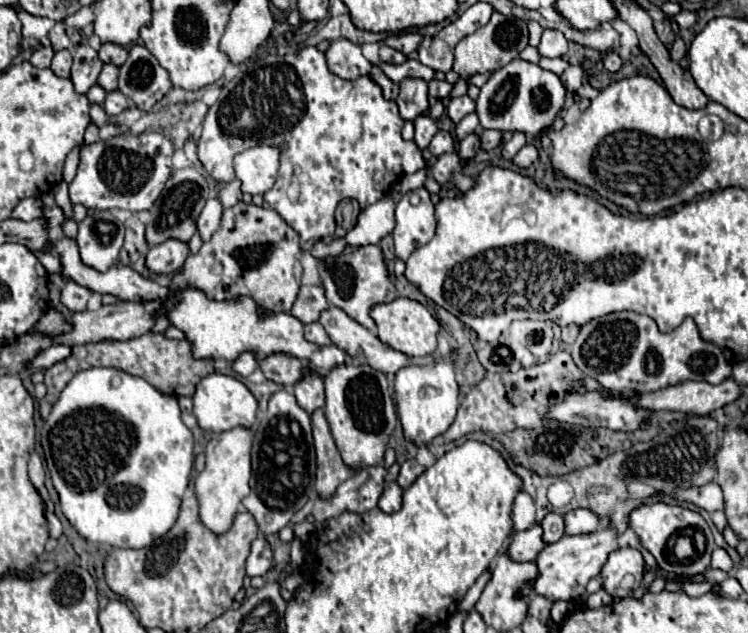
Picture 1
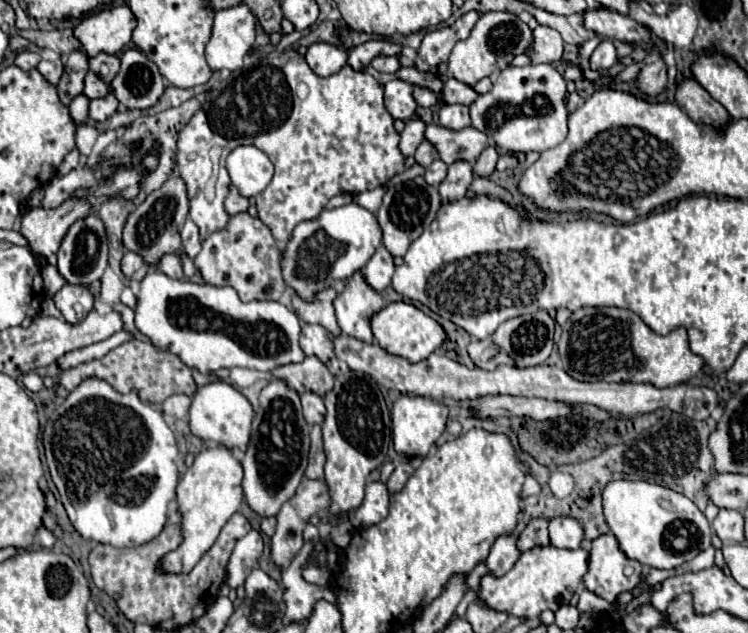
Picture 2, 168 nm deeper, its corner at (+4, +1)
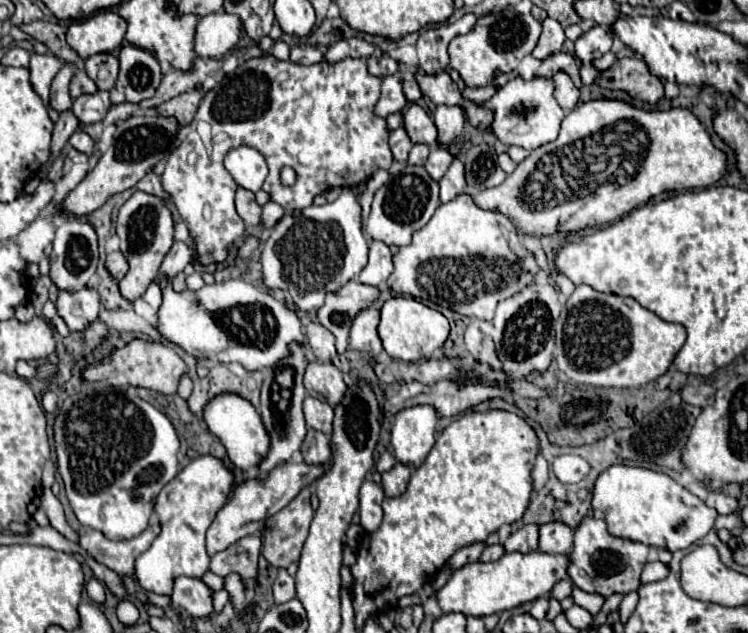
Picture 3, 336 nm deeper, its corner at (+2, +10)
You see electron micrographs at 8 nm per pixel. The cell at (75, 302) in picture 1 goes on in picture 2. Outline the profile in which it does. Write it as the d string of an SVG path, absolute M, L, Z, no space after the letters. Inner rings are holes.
M66 284L54 294L54 302L70 324L80 322L94 308L94 296L86 286Z

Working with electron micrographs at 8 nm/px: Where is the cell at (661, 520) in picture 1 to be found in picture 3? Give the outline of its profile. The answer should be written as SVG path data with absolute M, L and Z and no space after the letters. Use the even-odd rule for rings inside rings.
M612 465L600 473L594 485L592 507L596 511L604 511L608 531L614 537L640 541L648 547L662 547L670 553L688 549L696 541L704 539L718 517L716 509L708 507L672 477L628 465Z

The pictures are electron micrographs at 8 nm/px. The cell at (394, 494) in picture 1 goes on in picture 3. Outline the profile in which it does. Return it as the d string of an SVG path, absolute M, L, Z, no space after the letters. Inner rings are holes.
M366 479L360 487L360 525L366 531L376 531L382 521L382 499L384 499L384 489L380 483L374 483L372 479Z

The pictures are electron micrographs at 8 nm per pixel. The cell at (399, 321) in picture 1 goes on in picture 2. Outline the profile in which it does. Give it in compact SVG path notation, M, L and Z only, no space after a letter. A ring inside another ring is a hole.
M390 302L378 314L374 314L372 332L374 332L374 340L386 352L400 356L400 358L406 358L408 362L426 360L446 340L446 332L436 320L426 316L414 304L406 304L406 302Z

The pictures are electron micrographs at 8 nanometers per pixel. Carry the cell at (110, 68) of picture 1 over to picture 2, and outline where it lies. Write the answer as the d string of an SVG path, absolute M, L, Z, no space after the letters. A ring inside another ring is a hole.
M92 72L86 74L86 78L84 78L84 90L82 90L82 94L86 98L90 98L90 100L104 98L108 92L110 92L110 88L96 74L92 74Z

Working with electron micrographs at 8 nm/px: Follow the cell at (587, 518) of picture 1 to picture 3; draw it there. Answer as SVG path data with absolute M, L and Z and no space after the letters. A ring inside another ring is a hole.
M550 521L540 527L540 551L546 553L570 553L572 551L574 529L568 525L560 525L560 521Z

